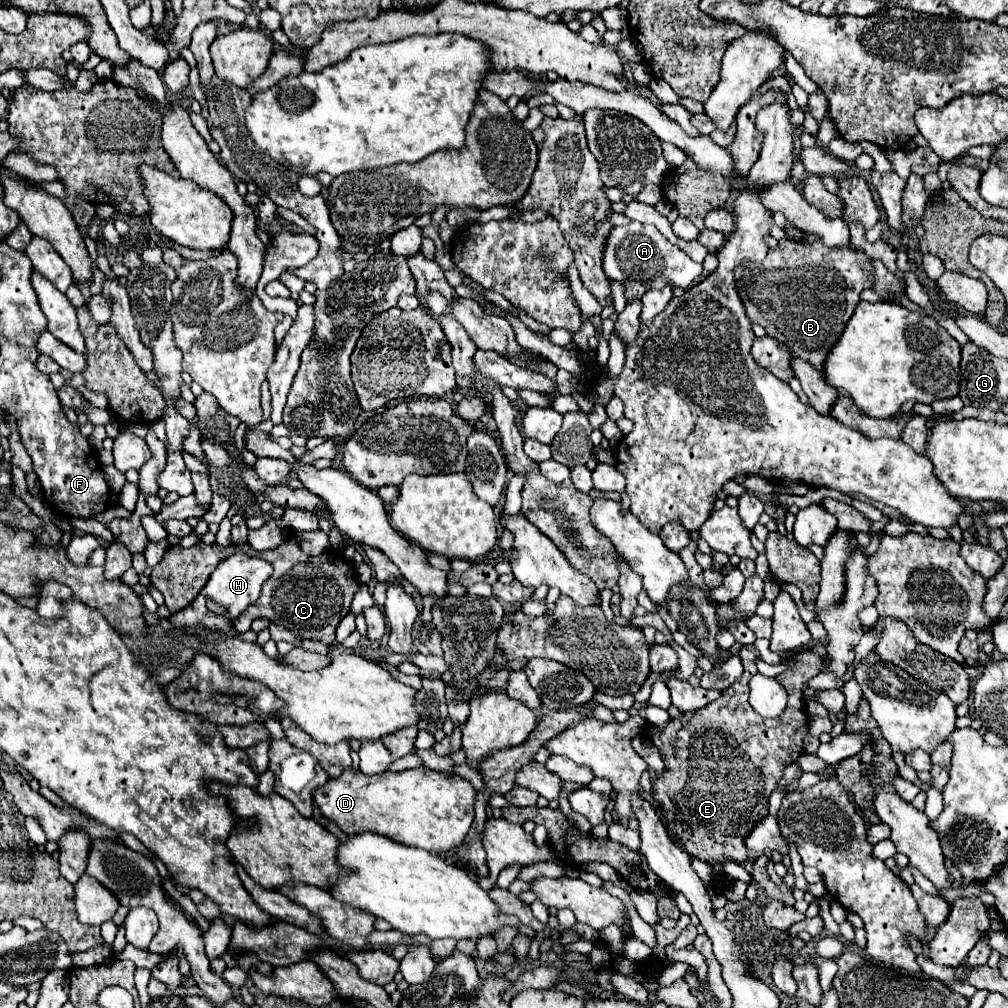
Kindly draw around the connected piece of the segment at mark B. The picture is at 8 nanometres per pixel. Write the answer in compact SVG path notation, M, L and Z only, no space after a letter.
M784 238L778 240L778 248L768 250L768 256L760 264L740 264L740 268L736 268L734 272L734 278L750 322L760 324L768 336L780 340L784 346L788 346L790 352L796 352L796 356L812 362L816 370L822 372L822 364L832 344L840 338L846 322L854 314L856 304L860 302L860 292L866 288L874 288L874 274L870 272L870 268L872 260L852 244L828 248L822 240L814 240L812 244L808 244L804 240Z

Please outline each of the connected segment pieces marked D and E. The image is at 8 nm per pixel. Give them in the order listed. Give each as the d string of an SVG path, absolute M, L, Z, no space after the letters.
M348 768L342 776L330 778L322 788L312 792L312 798L322 814L344 834L386 834L400 844L420 846L436 854L462 844L474 820L474 796L476 790L468 780L430 768L402 772L388 770L376 776L366 776L356 768Z
M754 645L743 646L740 650L742 663L746 663L742 676L726 690L720 692L720 698L710 702L708 706L696 712L684 712L680 718L670 718L670 722L660 730L658 726L644 728L644 736L660 750L664 760L664 772L656 774L652 780L652 796L660 804L660 812L664 814L668 834L684 834L684 850L706 862L712 870L712 880L720 880L724 876L724 862L744 864L748 862L748 848L744 844L746 836L752 832L756 822L768 814L768 798L774 790L780 790L782 772L786 766L796 764L798 756L804 752L802 740L808 734L808 716L804 704L804 686L808 680L820 672L824 664L824 656L806 650L791 658L791 670L780 676L780 682L788 692L788 708L776 720L760 718L748 704L749 681L758 672L756 658L759 653Z

